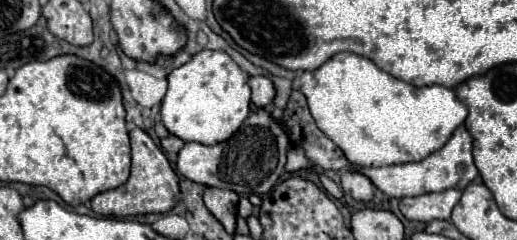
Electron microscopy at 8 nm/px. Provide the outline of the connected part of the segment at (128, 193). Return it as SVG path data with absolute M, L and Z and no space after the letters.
M139 127L129 133L131 139L131 175L129 179L111 191L99 193L91 199L91 209L105 217L127 217L127 215L147 215L147 213L167 213L179 201L179 181L171 169L163 151L153 143L153 139Z

